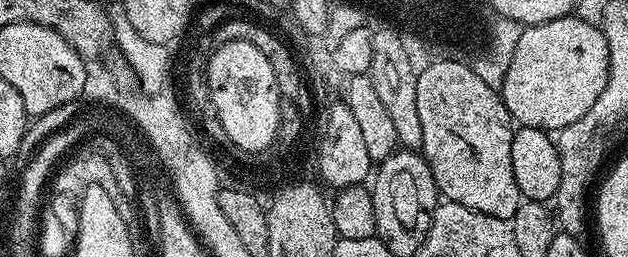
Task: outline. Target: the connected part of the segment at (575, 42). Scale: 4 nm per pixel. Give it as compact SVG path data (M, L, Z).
M568 16L549 20L545 24L525 26L513 58L505 72L501 97L505 108L519 126L528 126L548 132L558 132L569 124L581 120L589 108L597 100L607 83L609 76L609 44L605 40L602 29L593 24L587 24L579 17Z

